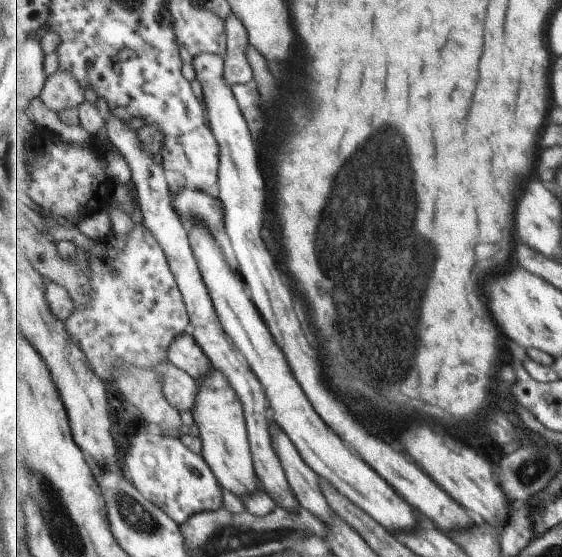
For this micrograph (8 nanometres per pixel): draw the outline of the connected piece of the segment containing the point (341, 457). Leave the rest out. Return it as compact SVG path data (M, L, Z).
M198 222L189 233L201 271L205 275L213 297L215 297L215 305L217 305L217 311L221 315L221 321L223 321L227 333L231 335L235 345L243 351L243 355L251 361L255 373L259 375L259 379L263 381L263 385L269 393L271 407L275 411L275 419L291 435L291 439L299 447L305 461L321 477L335 483L359 507L365 507L365 511L369 515L373 515L389 531L397 533L401 529L417 527L419 519L415 515L415 509L401 495L397 495L397 491L371 465L367 465L361 457L351 453L351 449L345 445L345 441L335 431L331 431L331 427L315 411L311 399L303 391L293 369L289 367L289 361L287 361L283 349L275 341L269 325L261 317L255 303L249 299L249 295L245 291L243 275L231 269L231 265L227 263L227 259L223 255L223 249L215 237L205 229L202 222Z

